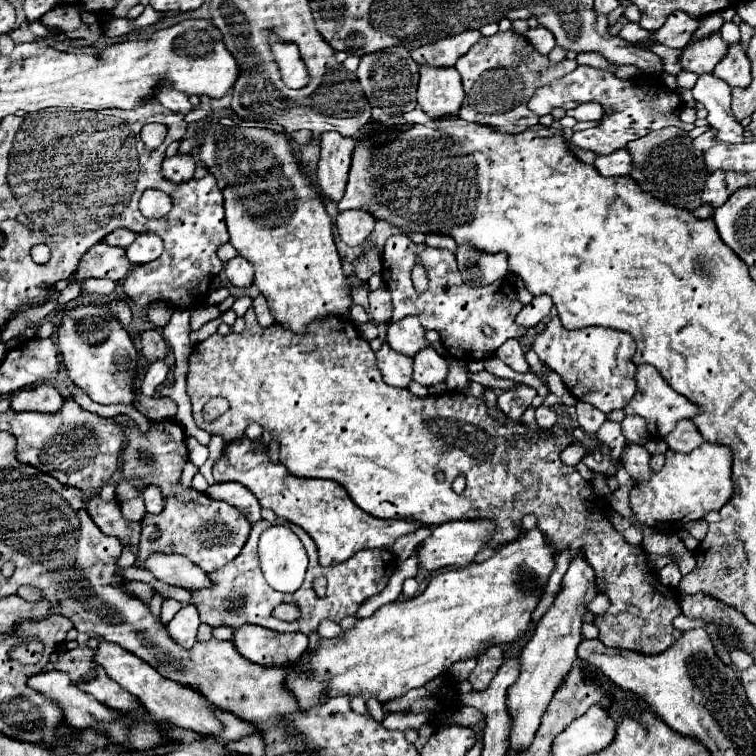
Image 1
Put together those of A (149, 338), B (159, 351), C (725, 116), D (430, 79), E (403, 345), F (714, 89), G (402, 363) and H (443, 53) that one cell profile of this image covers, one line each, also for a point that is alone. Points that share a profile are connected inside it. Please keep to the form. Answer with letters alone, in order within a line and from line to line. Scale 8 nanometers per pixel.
A B
C F
D
E
G
H

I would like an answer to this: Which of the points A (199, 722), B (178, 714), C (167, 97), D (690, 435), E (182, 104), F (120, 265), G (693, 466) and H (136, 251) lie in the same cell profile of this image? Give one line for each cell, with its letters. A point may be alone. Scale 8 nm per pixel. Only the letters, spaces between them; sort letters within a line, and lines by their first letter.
A B
C E
D
F
G
H

